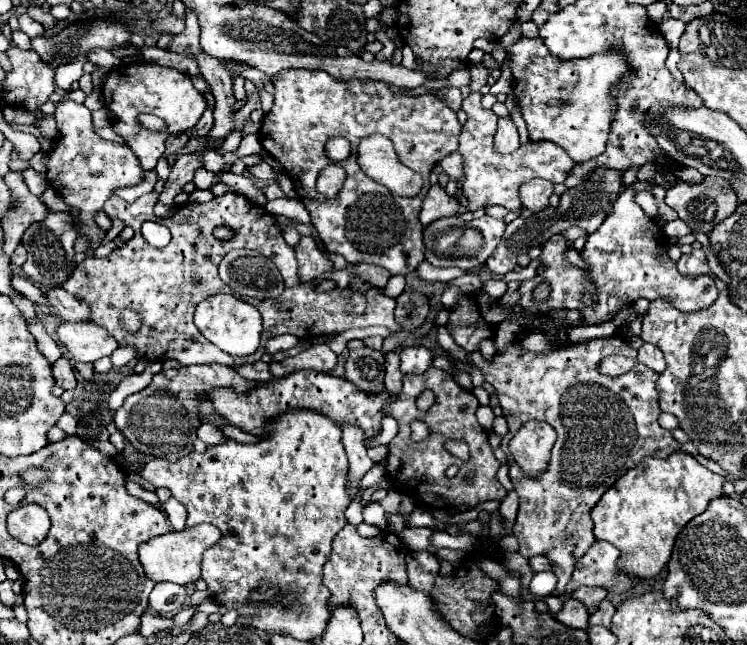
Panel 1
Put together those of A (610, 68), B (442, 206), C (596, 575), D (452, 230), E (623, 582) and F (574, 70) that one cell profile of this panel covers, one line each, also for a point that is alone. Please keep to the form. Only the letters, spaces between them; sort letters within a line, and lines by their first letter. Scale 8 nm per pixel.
A F
B
C E
D

